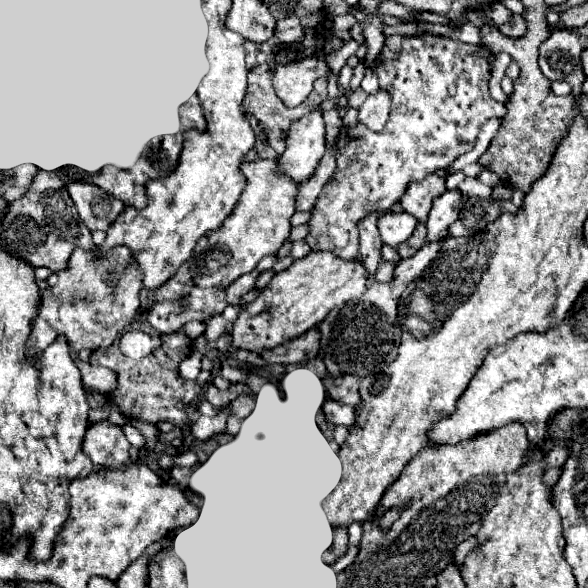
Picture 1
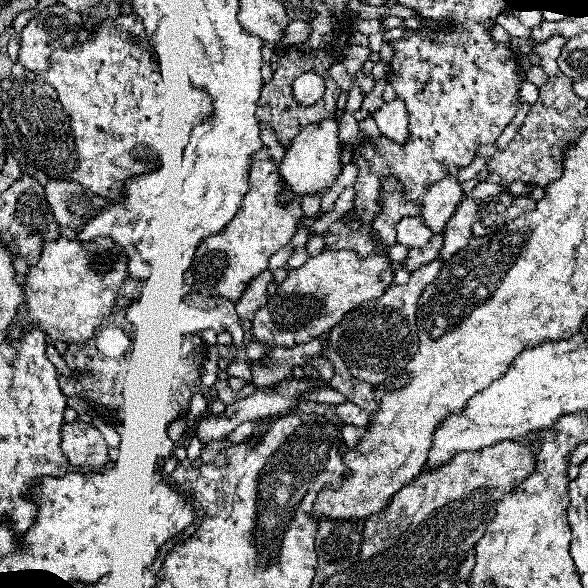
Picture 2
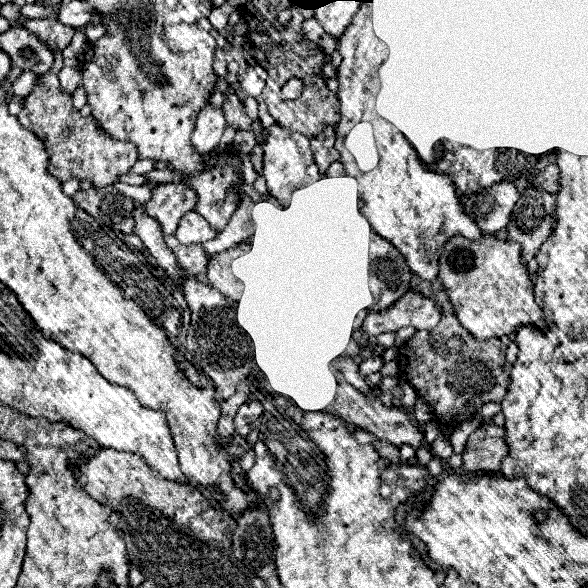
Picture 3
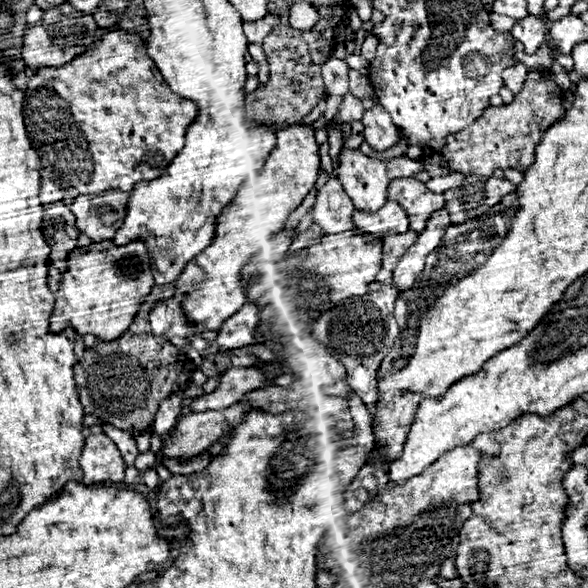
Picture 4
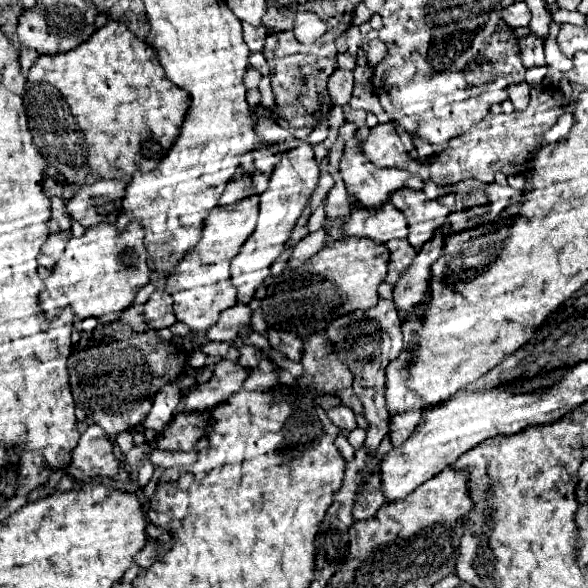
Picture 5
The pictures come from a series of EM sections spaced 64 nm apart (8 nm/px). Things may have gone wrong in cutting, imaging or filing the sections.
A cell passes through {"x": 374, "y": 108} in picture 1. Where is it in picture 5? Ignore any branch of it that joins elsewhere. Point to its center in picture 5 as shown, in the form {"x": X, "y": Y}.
{"x": 384, "y": 148}

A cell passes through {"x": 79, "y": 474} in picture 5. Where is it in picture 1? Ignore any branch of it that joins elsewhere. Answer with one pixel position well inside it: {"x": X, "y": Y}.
{"x": 105, "y": 444}

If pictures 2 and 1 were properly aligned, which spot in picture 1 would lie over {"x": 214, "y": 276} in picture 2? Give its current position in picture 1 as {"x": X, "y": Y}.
{"x": 206, "y": 275}

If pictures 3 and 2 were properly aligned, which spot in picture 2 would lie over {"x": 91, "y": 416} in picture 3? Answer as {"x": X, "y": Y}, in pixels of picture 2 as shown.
{"x": 513, "y": 418}

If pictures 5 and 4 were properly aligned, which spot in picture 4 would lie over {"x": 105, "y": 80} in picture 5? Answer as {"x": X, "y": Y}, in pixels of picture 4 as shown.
{"x": 108, "y": 89}

